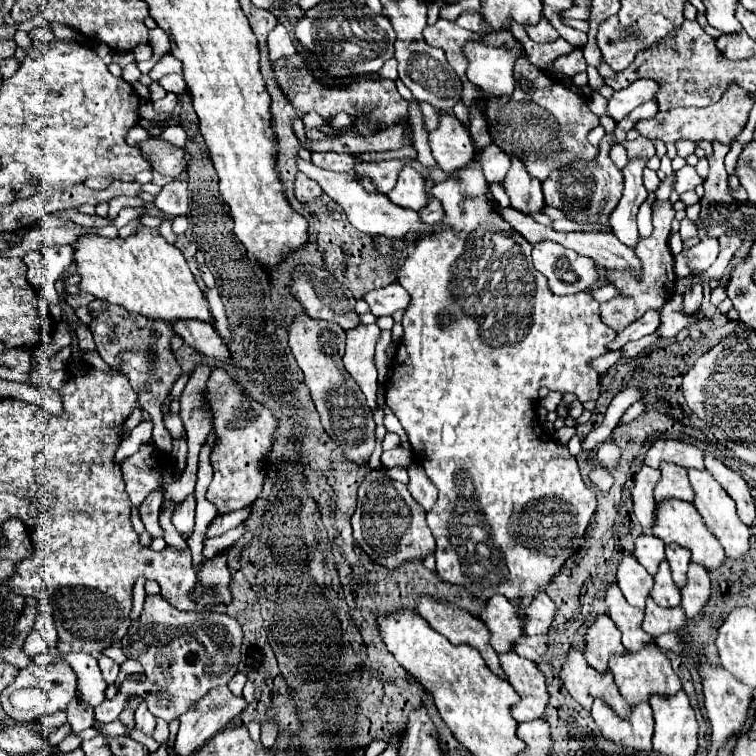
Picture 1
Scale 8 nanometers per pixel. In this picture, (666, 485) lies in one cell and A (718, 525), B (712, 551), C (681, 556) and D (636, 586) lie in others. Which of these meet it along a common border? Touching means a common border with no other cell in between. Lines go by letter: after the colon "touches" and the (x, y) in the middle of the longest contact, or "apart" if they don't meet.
A: touches (690, 484)
B: touches (675, 498)
C: apart
D: apart

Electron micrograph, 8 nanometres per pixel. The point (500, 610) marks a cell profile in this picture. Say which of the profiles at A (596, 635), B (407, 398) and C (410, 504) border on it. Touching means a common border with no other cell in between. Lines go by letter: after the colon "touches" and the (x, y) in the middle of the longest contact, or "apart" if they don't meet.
A: apart
B: touches (501, 595)
C: apart

